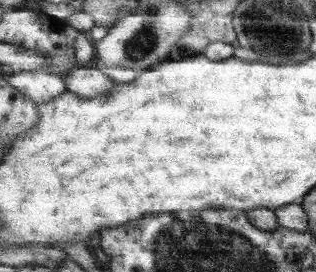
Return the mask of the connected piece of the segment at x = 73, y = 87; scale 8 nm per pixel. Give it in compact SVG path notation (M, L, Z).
M82 66L66 74L68 90L85 98L108 94L119 82L113 81L105 72L96 68Z

